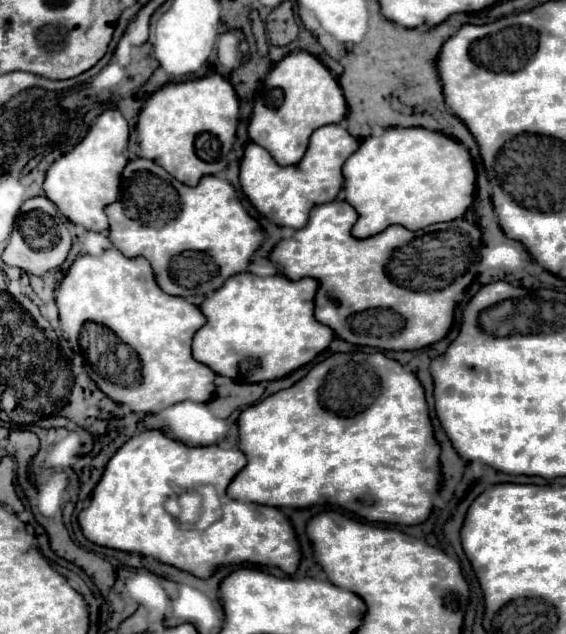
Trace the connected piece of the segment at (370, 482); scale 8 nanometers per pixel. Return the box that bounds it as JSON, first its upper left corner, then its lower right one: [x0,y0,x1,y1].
[228,353,442,525]

